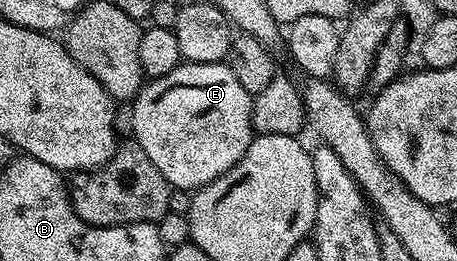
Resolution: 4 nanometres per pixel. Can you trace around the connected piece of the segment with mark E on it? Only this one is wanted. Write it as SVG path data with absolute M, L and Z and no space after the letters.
M183 63L168 75L147 80L138 90L132 102L134 114L130 125L134 128L133 140L148 155L152 167L164 175L164 179L175 189L197 191L212 183L224 171L228 171L242 158L255 136L254 126L250 124L252 95L240 87L236 75L225 63Z

